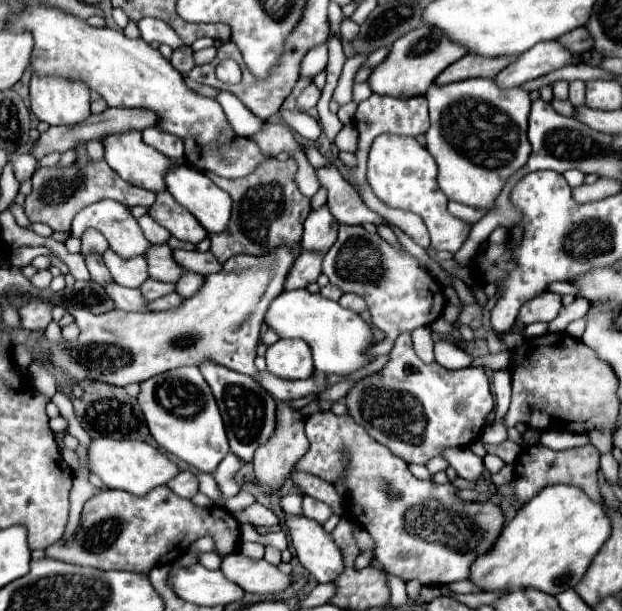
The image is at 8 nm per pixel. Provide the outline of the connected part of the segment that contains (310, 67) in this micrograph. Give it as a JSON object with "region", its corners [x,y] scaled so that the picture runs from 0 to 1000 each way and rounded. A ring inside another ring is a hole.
{"region":[[[526,67],[497,80],[497,87],[487,93],[482,119],[484,126],[503,129],[506,123],[519,116],[526,108]]]}

